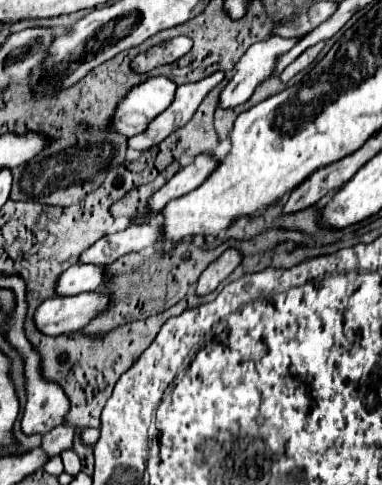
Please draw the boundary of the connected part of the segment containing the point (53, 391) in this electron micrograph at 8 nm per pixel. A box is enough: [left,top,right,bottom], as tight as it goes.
[21,351,70,435]

